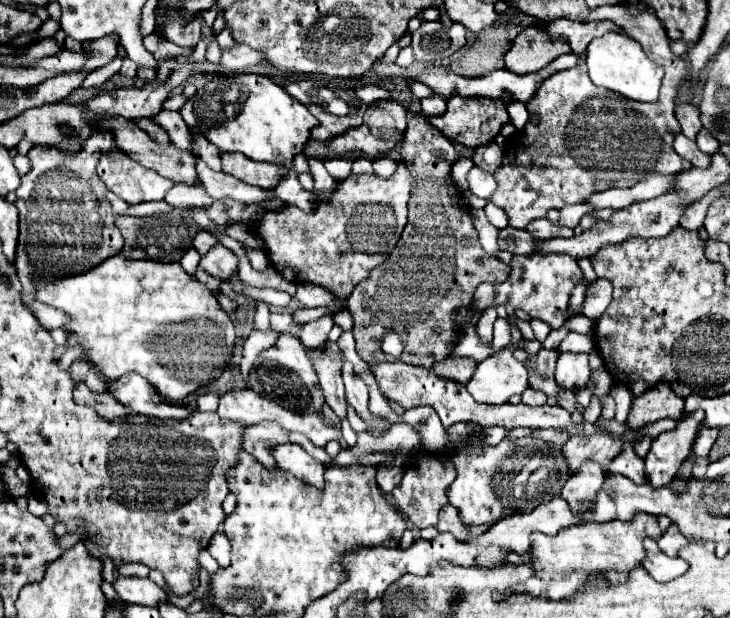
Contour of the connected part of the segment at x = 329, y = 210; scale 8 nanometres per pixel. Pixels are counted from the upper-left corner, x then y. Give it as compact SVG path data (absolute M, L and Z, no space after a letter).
M398 163L390 179L378 175L360 175L354 179L350 175L346 181L338 183L332 199L328 203L318 203L310 215L292 205L280 211L266 211L258 223L258 237L264 241L270 263L286 281L298 285L302 281L330 285L334 293L348 297L396 247L406 225L410 187L412 175L404 163Z

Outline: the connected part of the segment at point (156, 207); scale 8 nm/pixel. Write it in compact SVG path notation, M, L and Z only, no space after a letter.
M154 201L154 203L140 203L140 205L134 205L126 211L126 215L138 215L138 217L144 217L144 215L154 215L154 213L164 213L164 211L172 211L174 207L170 207L166 201Z

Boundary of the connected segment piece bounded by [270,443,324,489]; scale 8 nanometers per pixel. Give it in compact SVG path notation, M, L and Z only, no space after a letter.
M285 443L272 447L270 453L280 469L292 473L300 481L316 489L324 489L324 477L322 477L324 465L318 463L314 457L310 457L304 451L304 447L300 447L299 444Z

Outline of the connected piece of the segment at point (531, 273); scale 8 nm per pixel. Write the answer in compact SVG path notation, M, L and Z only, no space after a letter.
M514 255L512 271L502 285L496 285L494 307L512 305L514 309L524 309L534 319L542 319L552 325L552 329L560 329L564 325L564 309L568 307L568 299L572 289L582 279L582 271L572 257L566 255Z

